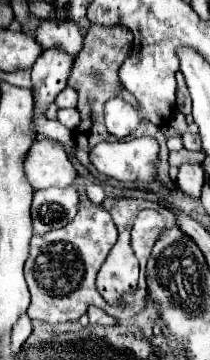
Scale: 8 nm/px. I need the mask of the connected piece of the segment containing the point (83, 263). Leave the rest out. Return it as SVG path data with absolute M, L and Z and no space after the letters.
M82 192L82 204L80 212L76 218L60 228L60 230L50 230L46 234L36 234L30 244L30 256L24 266L26 282L30 288L30 306L28 306L28 316L30 318L40 318L46 322L66 322L66 320L78 320L82 314L86 314L86 308L90 304L106 310L110 316L124 320L132 318L136 312L141 312L145 308L146 296L148 295L146 283L146 265L150 250L164 228L164 218L156 210L142 210L134 222L134 254L138 259L140 277L138 290L128 298L126 304L108 304L102 300L102 296L96 290L96 274L100 270L100 264L106 260L110 248L116 244L118 232L112 222L112 216L102 210L102 206L94 206L88 202L86 194Z

